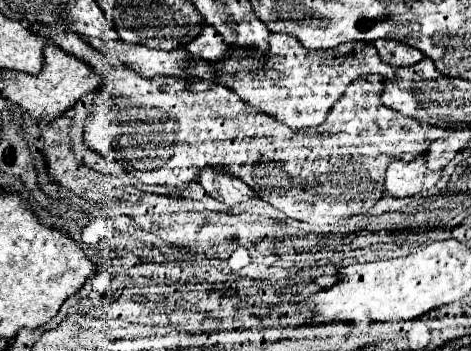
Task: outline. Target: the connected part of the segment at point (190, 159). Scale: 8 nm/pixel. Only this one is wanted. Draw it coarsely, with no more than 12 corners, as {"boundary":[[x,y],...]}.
{"boundary":[[62,23],[104,77],[84,145],[186,189],[204,167],[286,217],[368,213],[442,129],[362,75],[292,130],[214,81],[136,71]]}

